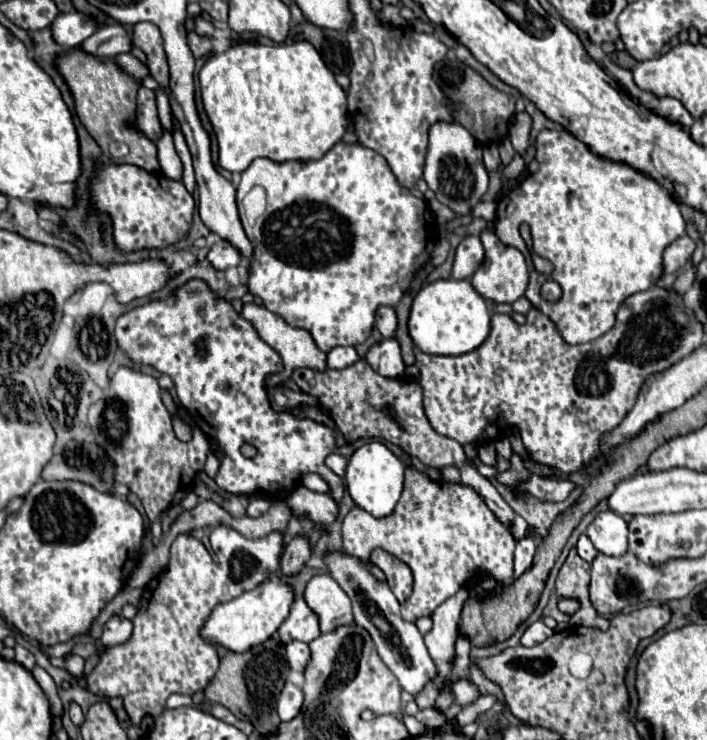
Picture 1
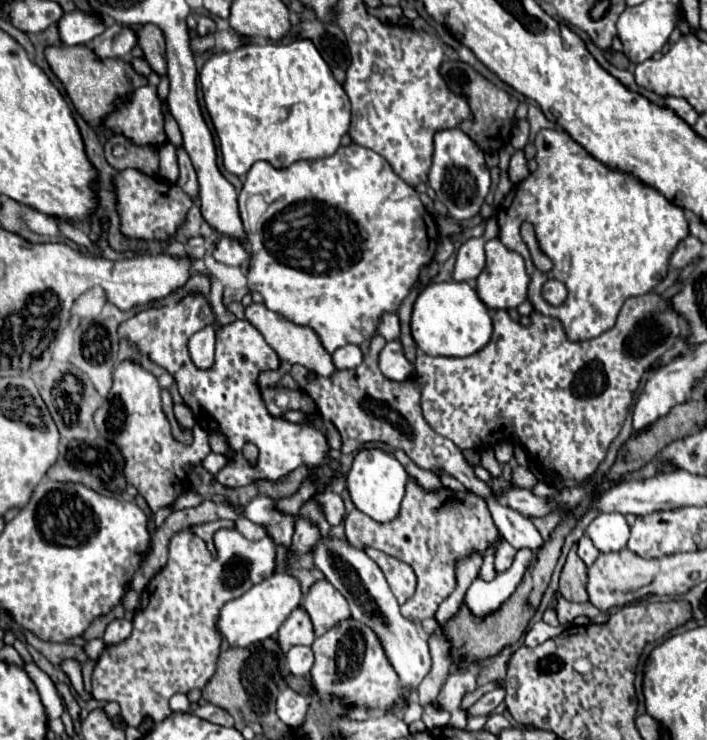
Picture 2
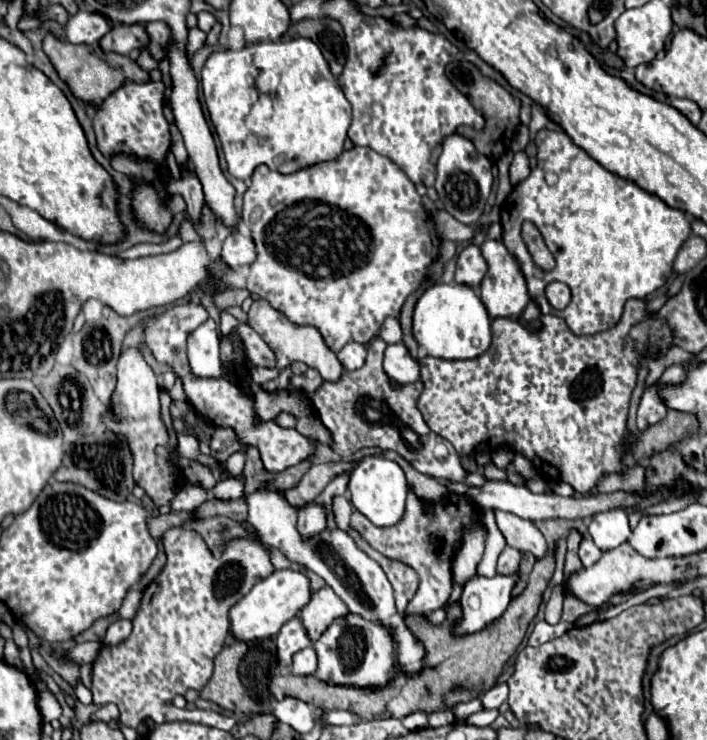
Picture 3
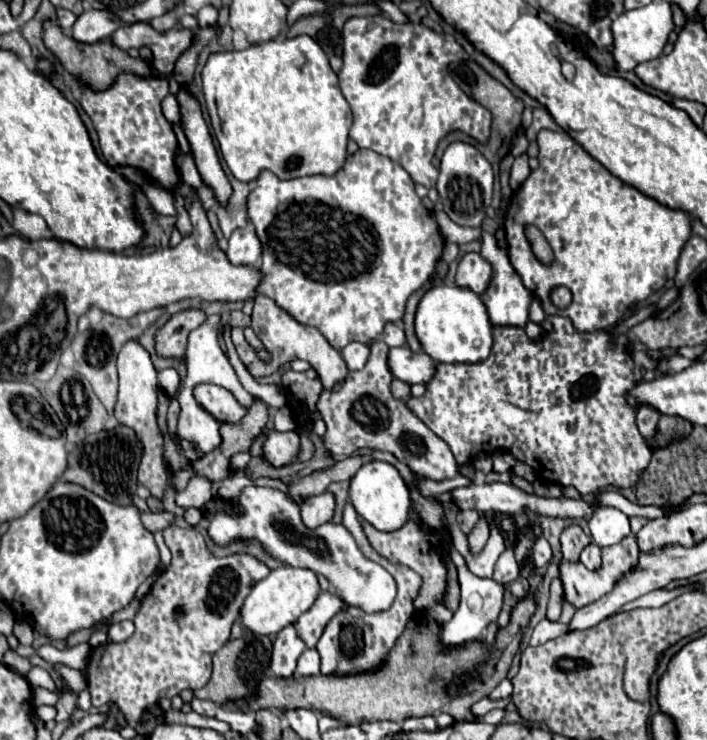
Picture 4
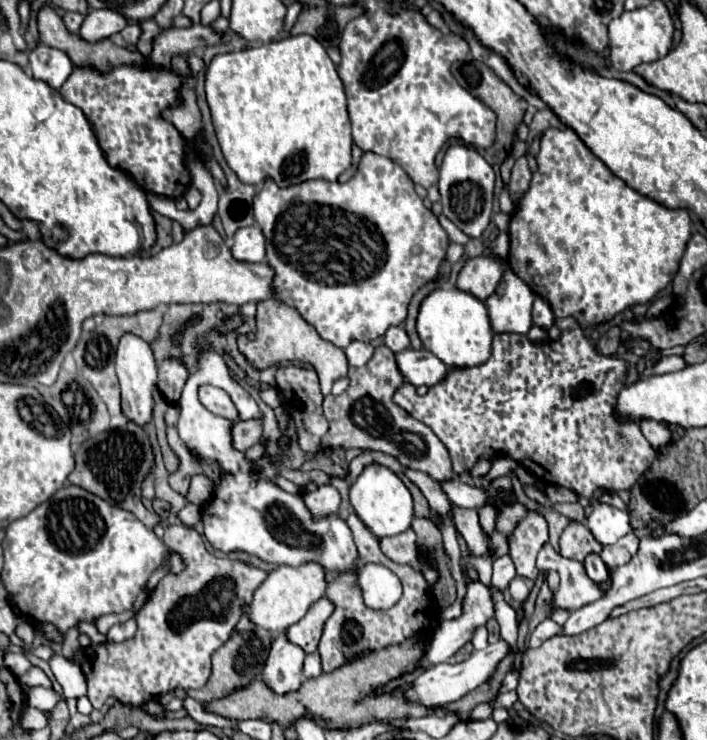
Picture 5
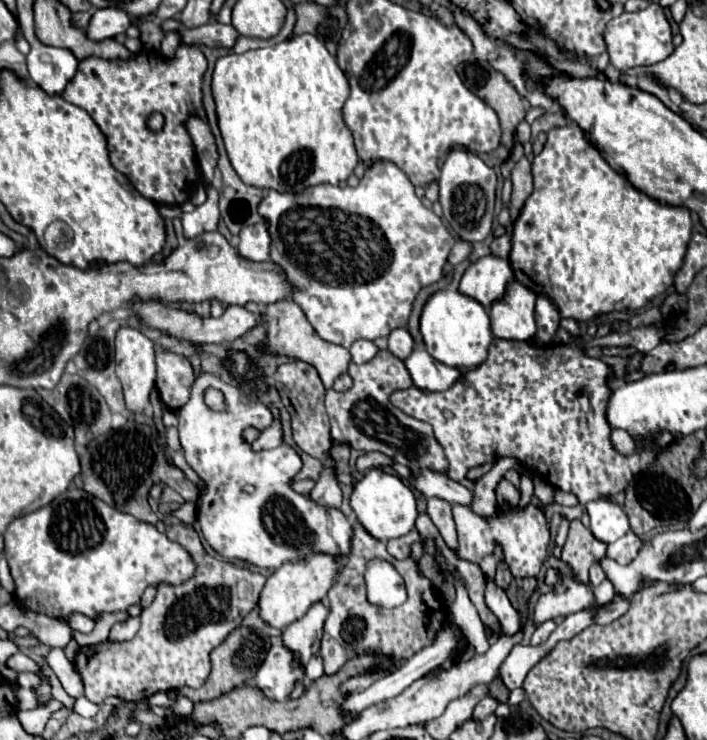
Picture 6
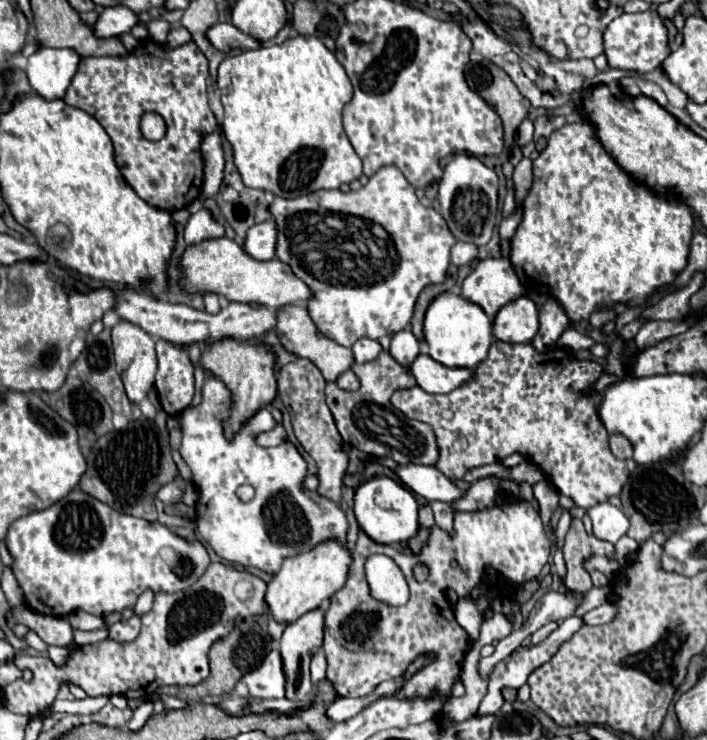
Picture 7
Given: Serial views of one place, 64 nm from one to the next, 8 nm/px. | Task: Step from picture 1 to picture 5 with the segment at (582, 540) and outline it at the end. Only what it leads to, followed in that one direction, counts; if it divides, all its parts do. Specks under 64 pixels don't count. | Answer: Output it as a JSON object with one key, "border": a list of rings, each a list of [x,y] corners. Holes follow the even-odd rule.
{"border":[[[588,554],[584,558],[584,568],[588,572],[588,576],[594,580],[594,582],[604,582],[608,578],[608,568],[606,564],[602,562],[602,558],[598,554]]]}

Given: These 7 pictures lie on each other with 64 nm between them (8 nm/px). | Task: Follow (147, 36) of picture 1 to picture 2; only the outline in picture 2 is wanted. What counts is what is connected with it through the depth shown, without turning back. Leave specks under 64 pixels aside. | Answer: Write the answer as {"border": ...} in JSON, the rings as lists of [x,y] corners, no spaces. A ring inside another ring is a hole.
{"border":[[[144,24],[136,32],[138,46],[144,50],[144,58],[150,64],[150,68],[158,74],[166,74],[166,54],[164,54],[164,36],[158,26]]]}

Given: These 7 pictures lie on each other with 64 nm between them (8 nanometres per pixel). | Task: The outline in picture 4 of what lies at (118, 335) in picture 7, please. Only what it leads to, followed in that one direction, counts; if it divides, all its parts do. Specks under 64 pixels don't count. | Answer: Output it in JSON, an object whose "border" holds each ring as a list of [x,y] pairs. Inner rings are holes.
{"border":[[[134,340],[126,342],[124,348],[118,354],[118,376],[120,376],[120,388],[118,388],[118,400],[114,406],[114,418],[120,426],[128,426],[136,432],[138,444],[142,448],[142,458],[138,466],[138,482],[144,484],[154,498],[162,500],[166,486],[168,486],[168,470],[164,466],[164,440],[156,422],[156,408],[158,408],[158,382],[156,382],[156,370],[152,366],[150,354]]]}

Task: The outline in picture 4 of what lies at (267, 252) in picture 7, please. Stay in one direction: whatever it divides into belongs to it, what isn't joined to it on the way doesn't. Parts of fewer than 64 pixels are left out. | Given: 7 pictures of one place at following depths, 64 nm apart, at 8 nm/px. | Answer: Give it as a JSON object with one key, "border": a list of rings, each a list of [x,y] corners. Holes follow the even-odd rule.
{"border":[[[234,230],[228,240],[226,256],[236,266],[256,266],[262,256],[262,250],[258,244],[258,236],[254,236],[254,230]]]}

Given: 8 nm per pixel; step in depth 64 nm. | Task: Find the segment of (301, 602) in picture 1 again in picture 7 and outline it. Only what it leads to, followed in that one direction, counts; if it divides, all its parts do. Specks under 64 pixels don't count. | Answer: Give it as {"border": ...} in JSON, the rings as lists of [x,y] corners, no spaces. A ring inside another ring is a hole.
{"border":[[[272,650],[262,666],[242,678],[248,684],[248,692],[252,698],[284,698],[286,692],[286,674],[282,656],[278,650]]]}

